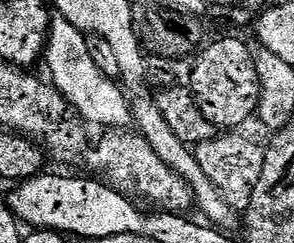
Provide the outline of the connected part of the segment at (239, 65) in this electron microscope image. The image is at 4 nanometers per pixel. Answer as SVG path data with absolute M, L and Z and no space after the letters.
M221 37L218 41L212 41L196 54L192 62L193 74L187 80L187 85L193 90L195 103L206 119L218 130L233 131L257 112L261 88L253 62L254 50L248 49L237 37Z

